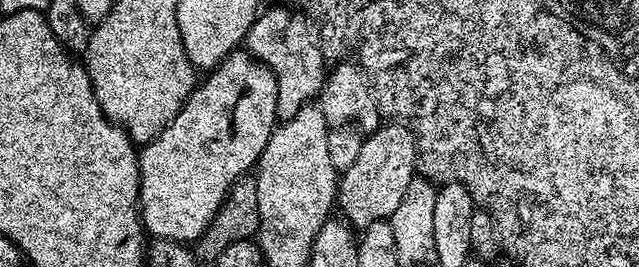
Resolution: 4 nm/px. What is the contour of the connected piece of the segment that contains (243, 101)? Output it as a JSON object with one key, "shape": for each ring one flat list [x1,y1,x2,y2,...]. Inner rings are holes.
{"shape":[[247,50,231,52,223,62,207,73,188,95,178,114,150,143,139,149,140,158,140,223,149,237,173,240,187,245,200,239,224,204,238,177,255,169,262,150,278,124,276,99,278,86,271,70,252,57]]}

